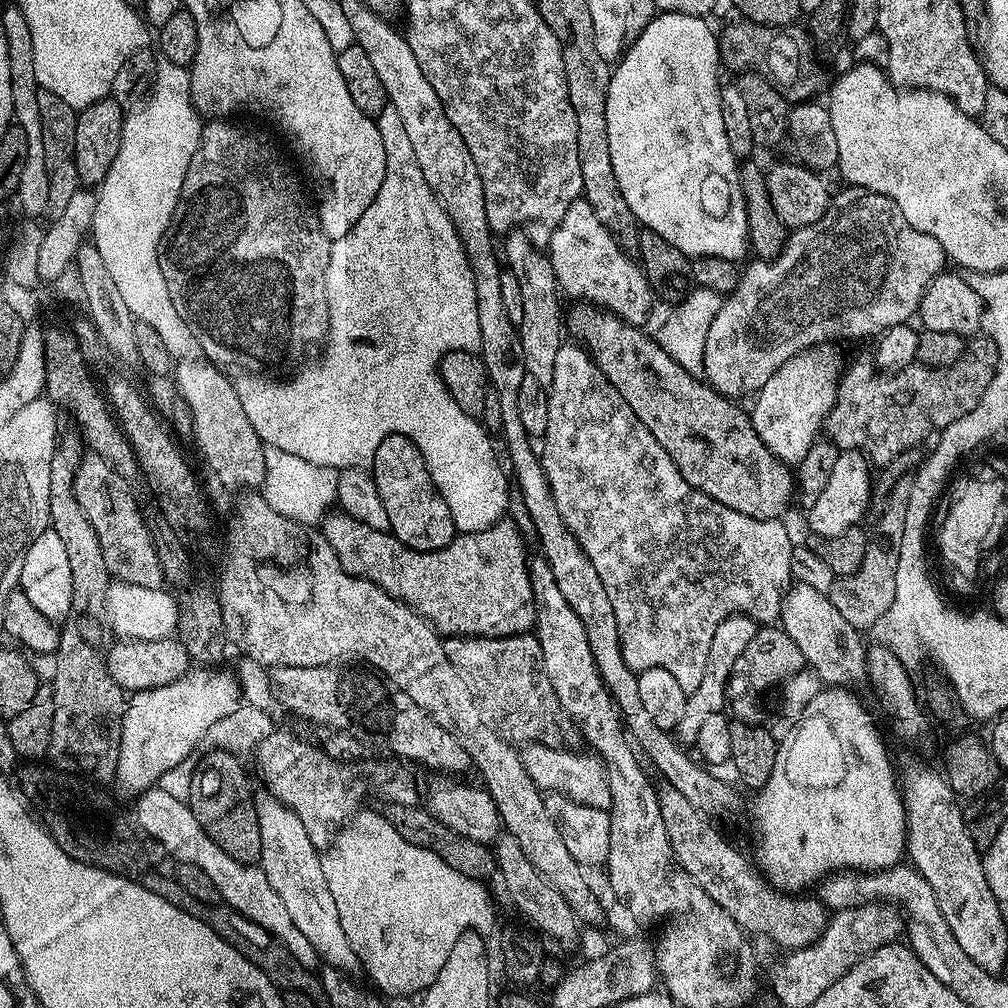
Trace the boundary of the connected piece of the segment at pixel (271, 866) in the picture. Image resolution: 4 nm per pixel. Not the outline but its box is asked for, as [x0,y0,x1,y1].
[256,794,360,974]

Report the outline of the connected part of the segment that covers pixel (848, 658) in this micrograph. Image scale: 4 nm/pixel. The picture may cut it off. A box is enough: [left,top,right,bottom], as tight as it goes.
[779,582,868,689]

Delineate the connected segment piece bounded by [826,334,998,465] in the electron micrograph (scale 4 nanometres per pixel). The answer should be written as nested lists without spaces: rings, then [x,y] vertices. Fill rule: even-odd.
[[[987,334],[969,339],[962,358],[945,368],[928,368],[917,362],[891,374],[878,374],[873,357],[860,356],[843,369],[836,385],[836,405],[826,421],[827,435],[840,450],[863,450],[873,465],[888,464],[922,443],[932,431],[970,414],[982,402],[997,363],[996,344]]]

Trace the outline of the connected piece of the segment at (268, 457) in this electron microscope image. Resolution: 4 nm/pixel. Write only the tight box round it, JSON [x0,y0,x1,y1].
[261,447,338,526]

